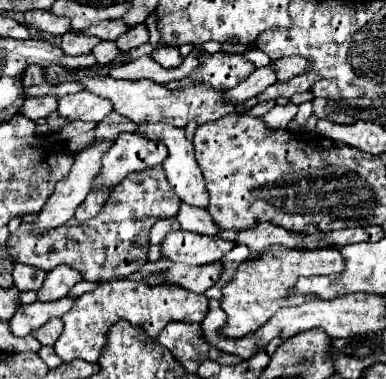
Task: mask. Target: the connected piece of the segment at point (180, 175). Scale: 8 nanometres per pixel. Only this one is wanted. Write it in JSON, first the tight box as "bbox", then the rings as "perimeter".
{"bbox":[138,123,208,209],"perimeter":[[[140,123],[138,133],[148,137],[148,139],[162,139],[164,145],[168,147],[170,153],[168,153],[168,157],[162,165],[164,165],[164,171],[166,171],[166,179],[170,181],[170,185],[176,191],[176,195],[180,197],[180,201],[194,205],[194,207],[200,207],[200,209],[206,209],[208,207],[208,189],[206,189],[206,183],[204,183],[202,171],[200,171],[198,163],[194,159],[194,145],[192,145],[192,141],[186,139],[184,129],[164,125],[164,123]]]}

